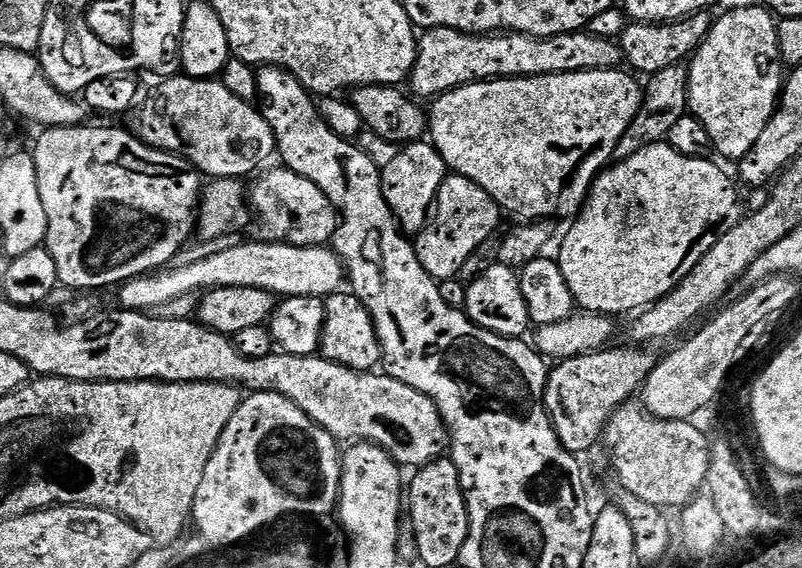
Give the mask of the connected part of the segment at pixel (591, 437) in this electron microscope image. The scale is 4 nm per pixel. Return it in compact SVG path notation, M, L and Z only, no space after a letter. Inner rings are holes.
M612 347L559 361L549 371L544 406L548 409L560 444L567 452L581 454L590 451L596 443L600 444L608 420L619 407L631 401L643 389L646 378L656 369L658 356L652 353L651 347Z

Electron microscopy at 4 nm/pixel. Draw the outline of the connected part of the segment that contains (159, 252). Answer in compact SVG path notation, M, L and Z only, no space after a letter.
M49 128L41 131L36 140L34 155L38 170L38 194L42 194L42 206L46 206L48 219L48 239L46 247L54 258L54 266L58 266L58 278L63 287L79 290L79 288L108 288L111 284L123 285L137 277L149 275L165 266L171 265L180 255L180 249L189 243L194 236L196 217L202 195L202 174L189 160L176 156L173 152L164 152L161 148L152 148L144 144L134 134L119 132L116 128Z

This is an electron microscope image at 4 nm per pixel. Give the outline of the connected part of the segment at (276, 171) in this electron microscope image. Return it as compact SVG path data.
M271 168L261 171L250 184L250 207L254 213L251 235L257 240L293 244L299 248L327 245L338 225L338 213L330 198L326 198L326 194L322 194L314 182L294 174L289 168Z

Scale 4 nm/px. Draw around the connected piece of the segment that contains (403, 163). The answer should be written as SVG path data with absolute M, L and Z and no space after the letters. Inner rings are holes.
M413 142L399 149L397 157L381 171L381 186L392 217L404 234L419 234L430 219L436 195L450 169L438 150L428 142Z

